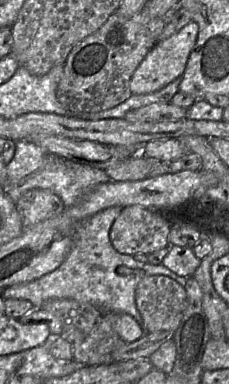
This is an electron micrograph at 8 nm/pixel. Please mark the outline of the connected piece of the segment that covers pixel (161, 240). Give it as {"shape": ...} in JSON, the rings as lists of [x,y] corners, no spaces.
{"shape":[[[139,205],[122,209],[110,229],[110,240],[117,252],[135,256],[149,255],[169,245],[169,234],[175,223],[168,217],[162,216],[157,210]]]}

